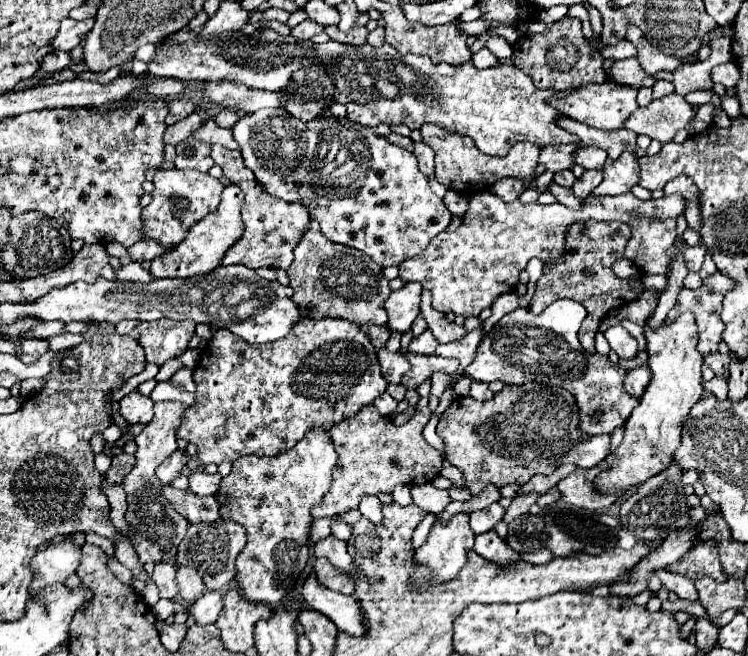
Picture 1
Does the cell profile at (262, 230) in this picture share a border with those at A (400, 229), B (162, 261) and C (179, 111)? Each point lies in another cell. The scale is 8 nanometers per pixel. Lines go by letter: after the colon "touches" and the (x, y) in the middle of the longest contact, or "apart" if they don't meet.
A: touches (268, 191)
B: touches (241, 219)
C: apart

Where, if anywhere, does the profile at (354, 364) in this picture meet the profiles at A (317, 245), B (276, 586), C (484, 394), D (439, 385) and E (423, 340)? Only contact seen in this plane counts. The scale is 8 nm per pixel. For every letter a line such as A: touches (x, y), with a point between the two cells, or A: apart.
A: touches (340, 318)
B: touches (283, 450)
C: apart
D: apart
E: apart

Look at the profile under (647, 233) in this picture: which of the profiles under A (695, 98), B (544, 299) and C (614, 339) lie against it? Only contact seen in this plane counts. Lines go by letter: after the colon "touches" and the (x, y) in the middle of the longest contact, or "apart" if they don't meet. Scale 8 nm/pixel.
A: apart
B: touches (626, 240)
C: apart

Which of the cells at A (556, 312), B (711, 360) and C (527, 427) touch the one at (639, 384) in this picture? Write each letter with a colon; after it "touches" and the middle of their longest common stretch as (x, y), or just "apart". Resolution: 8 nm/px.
A: touches (625, 389)
B: apart
C: apart

